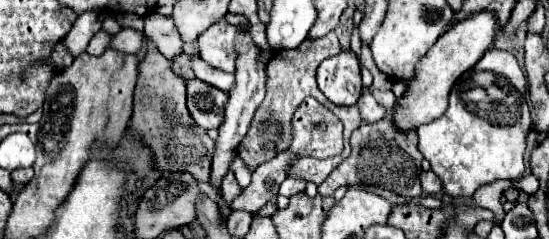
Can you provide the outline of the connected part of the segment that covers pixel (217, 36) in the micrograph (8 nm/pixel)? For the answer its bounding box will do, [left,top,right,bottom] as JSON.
[198,18,238,72]

